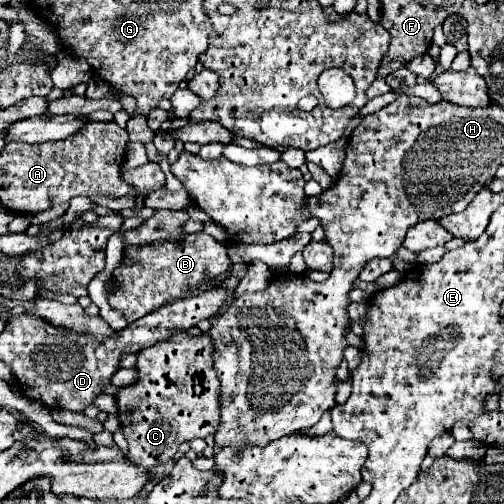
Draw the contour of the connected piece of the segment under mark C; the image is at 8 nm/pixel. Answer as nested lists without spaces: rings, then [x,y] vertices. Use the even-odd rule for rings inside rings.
[[[175,331],[171,339],[159,341],[137,353],[139,381],[129,387],[123,387],[117,393],[117,409],[121,429],[129,443],[127,459],[131,463],[153,471],[171,461],[183,441],[191,441],[195,437],[207,439],[209,435],[215,435],[219,427],[219,377],[213,369],[213,351],[215,343],[211,343],[211,337],[207,333],[199,333],[193,337],[187,331]]]

